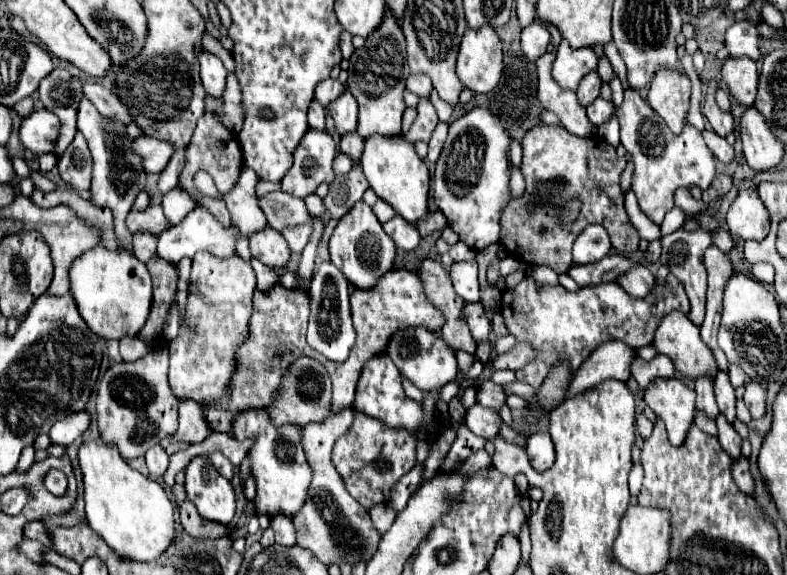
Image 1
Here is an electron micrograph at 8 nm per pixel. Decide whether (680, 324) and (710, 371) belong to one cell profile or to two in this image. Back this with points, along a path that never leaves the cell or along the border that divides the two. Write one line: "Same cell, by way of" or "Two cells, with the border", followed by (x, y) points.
Same cell, by way of (696, 347)

